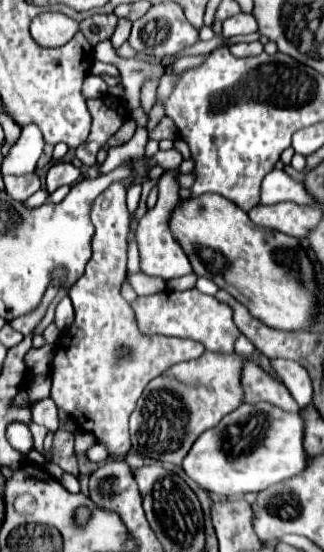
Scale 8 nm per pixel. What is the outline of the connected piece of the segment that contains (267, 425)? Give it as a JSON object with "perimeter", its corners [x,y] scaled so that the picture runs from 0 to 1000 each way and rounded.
{"perimeter":[[[833,728],[741,732],[660,779],[599,801],[562,837],[568,855],[630,888],[673,899],[753,899],[932,859],[951,826],[938,815],[938,764],[920,746],[883,746]]]}

